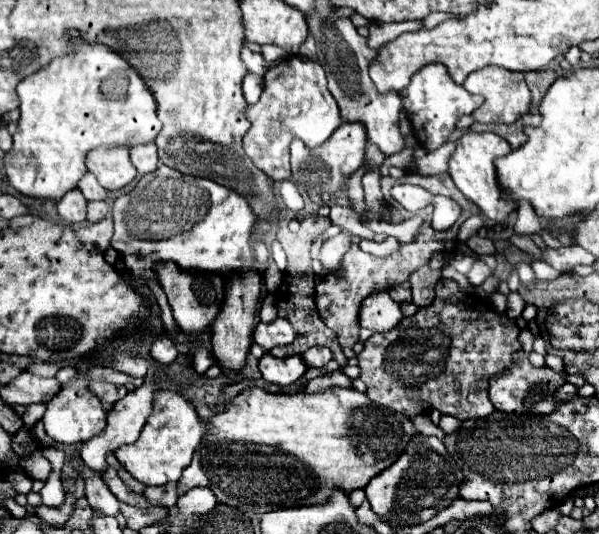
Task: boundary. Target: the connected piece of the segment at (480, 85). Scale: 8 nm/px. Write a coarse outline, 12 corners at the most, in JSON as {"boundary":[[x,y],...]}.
{"boundary":[[471,72],[463,86],[485,102],[477,122],[511,122],[529,112],[523,72]]}

